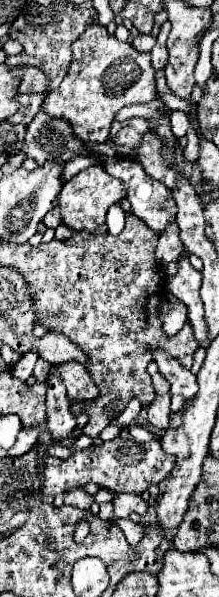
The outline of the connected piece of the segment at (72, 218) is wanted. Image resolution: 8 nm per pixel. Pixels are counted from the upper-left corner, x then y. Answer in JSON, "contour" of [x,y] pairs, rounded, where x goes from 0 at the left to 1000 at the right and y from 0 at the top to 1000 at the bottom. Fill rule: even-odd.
{"contour":[[[452,275],[388,281],[352,295],[333,295],[315,305],[297,305],[269,325],[288,375],[306,375],[333,389],[370,389],[370,385],[416,389],[443,379],[479,375],[498,345],[534,342],[562,332],[571,332],[571,308],[553,308],[534,298],[498,298],[498,291]]]}

